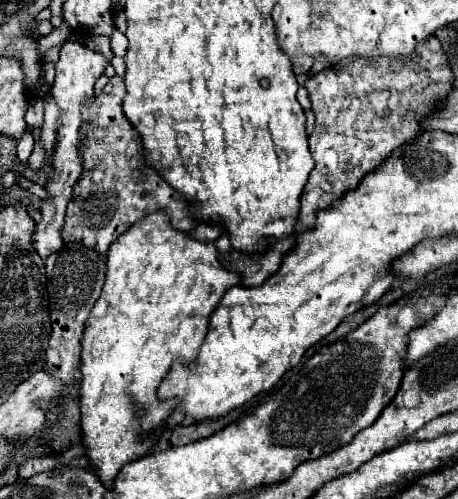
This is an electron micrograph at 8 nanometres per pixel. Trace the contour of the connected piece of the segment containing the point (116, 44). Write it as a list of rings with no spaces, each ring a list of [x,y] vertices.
[[[115,31],[115,35],[111,35],[111,49],[117,57],[125,57],[125,51],[127,51],[127,37],[121,33],[121,31]]]

